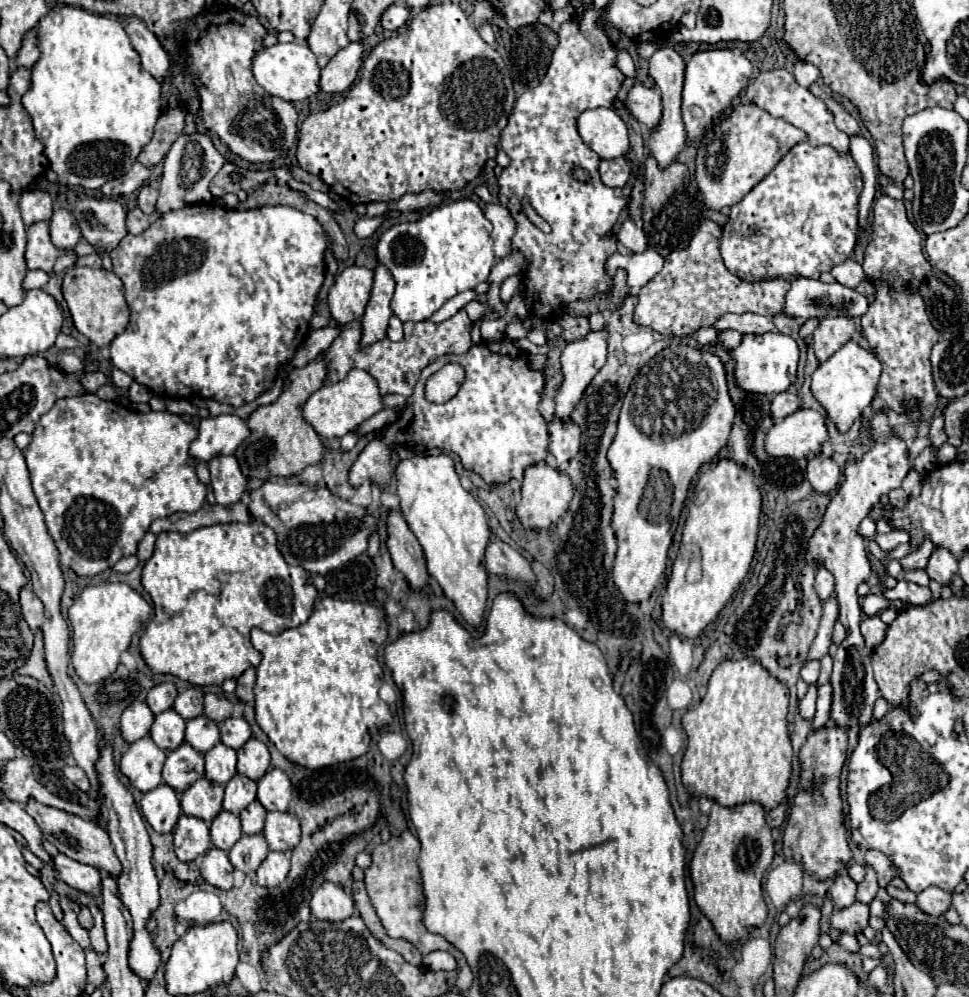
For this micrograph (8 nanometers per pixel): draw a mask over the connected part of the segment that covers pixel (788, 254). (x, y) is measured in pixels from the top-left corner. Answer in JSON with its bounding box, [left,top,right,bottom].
[720,142,862,282]

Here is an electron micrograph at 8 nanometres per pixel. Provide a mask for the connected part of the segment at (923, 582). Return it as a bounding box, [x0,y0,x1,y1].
[902,570,930,586]

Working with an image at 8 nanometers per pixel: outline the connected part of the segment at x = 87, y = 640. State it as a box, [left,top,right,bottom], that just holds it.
[68,582,152,684]

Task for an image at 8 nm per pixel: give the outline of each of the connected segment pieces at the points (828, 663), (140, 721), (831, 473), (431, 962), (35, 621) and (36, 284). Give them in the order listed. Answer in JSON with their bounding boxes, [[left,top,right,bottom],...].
[[817,655,833,686],[120,702,154,744],[806,458,840,494],[422,952,456,970],[20,586,44,630],[24,270,50,292]]

